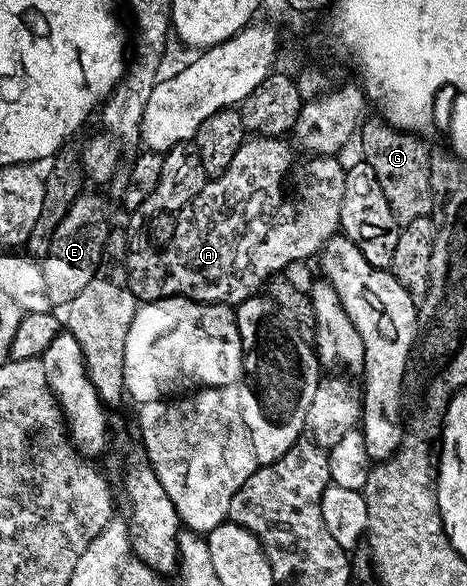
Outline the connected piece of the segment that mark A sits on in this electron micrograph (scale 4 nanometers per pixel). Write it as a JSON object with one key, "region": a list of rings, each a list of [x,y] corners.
{"region":[[[249,136],[244,145],[238,147],[238,155],[230,159],[230,167],[226,167],[222,175],[205,181],[202,191],[198,191],[198,195],[194,195],[194,199],[176,214],[174,239],[170,239],[168,245],[157,247],[146,243],[145,218],[129,216],[132,218],[126,224],[126,264],[130,291],[134,291],[137,302],[189,297],[191,301],[235,307],[247,297],[257,296],[273,276],[283,274],[288,263],[315,258],[324,244],[337,236],[344,198],[345,166],[339,165],[335,156],[303,157],[286,142],[278,137]]]}

